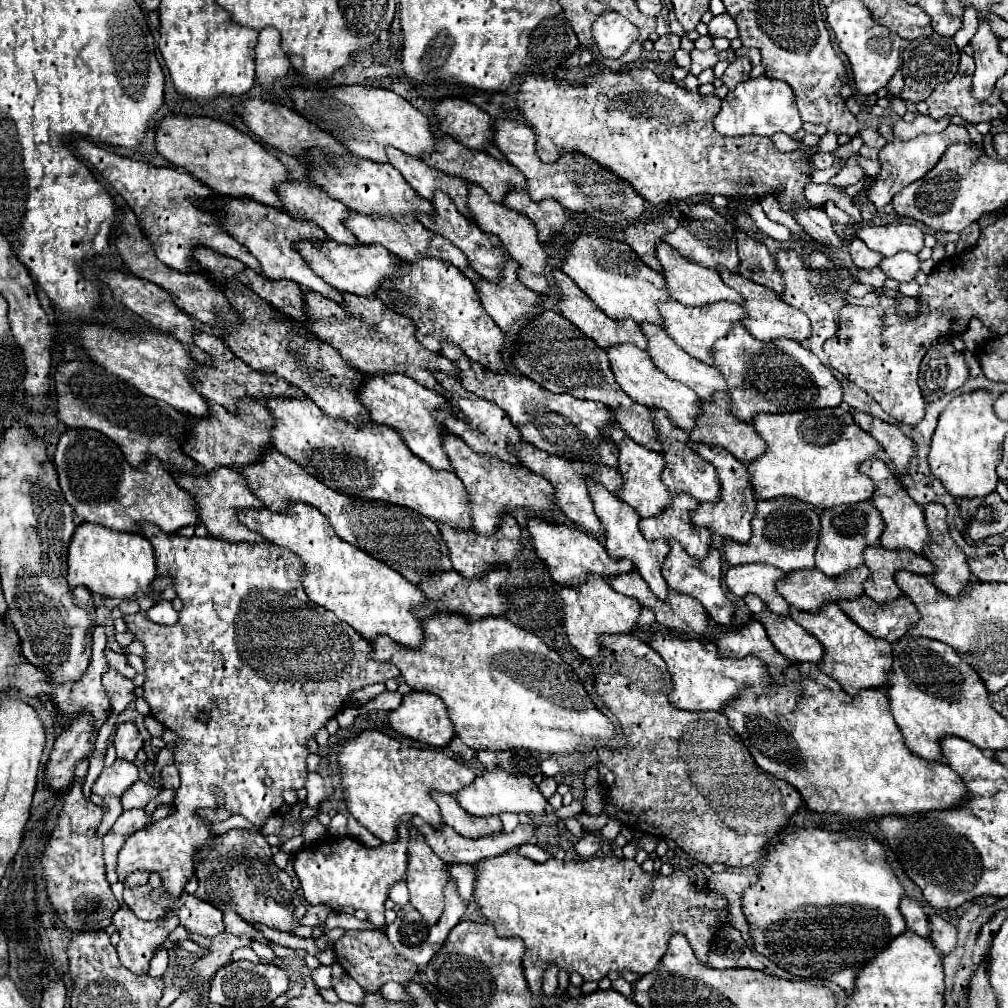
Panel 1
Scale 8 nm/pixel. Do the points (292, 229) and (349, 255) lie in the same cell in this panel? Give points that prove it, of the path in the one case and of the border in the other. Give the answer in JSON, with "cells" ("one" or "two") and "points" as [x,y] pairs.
{"cells":"two","points":[[330,239],[321,245],[316,245],[309,241],[304,241],[298,245],[303,258],[306,259],[309,266],[313,269]]}

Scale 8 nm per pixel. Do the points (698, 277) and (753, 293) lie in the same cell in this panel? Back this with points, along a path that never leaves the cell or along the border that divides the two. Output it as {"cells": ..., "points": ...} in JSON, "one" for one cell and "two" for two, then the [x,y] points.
{"cells":"two","points":[[719,273],[723,282],[733,290],[736,290],[740,297],[744,298],[744,306]]}

